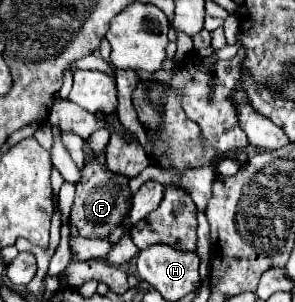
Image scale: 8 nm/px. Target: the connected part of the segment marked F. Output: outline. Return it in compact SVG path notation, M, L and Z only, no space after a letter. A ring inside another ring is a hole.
M87 161L81 171L81 181L77 183L75 203L71 209L71 223L77 227L79 235L87 237L107 237L115 227L121 225L125 211L129 209L129 189L127 189L127 177L111 173L105 165L99 161Z

